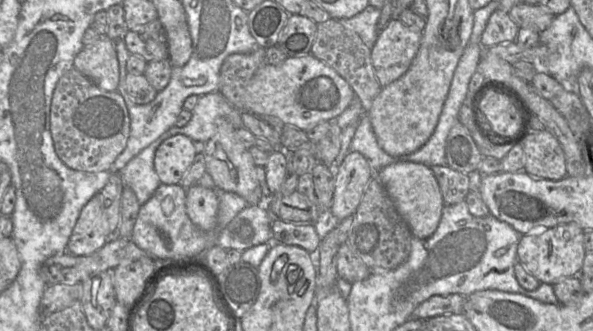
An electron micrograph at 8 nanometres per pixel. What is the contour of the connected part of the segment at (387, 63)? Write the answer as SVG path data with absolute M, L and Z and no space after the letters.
M391 19L379 33L371 61L382 88L406 73L418 52L421 36L422 32L410 29L399 19Z

